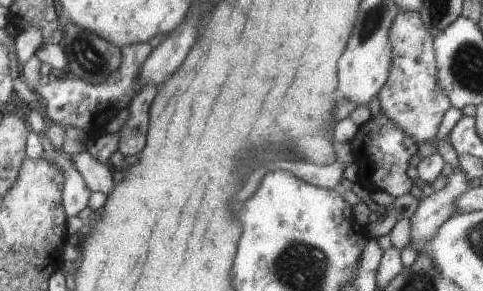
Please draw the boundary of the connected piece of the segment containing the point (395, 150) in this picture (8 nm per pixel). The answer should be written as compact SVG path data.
M379 110L357 126L354 135L348 141L354 162L359 168L358 181L370 191L387 192L393 198L407 194L413 185L407 177L408 160L417 152L417 144L409 134L401 132L395 124Z

